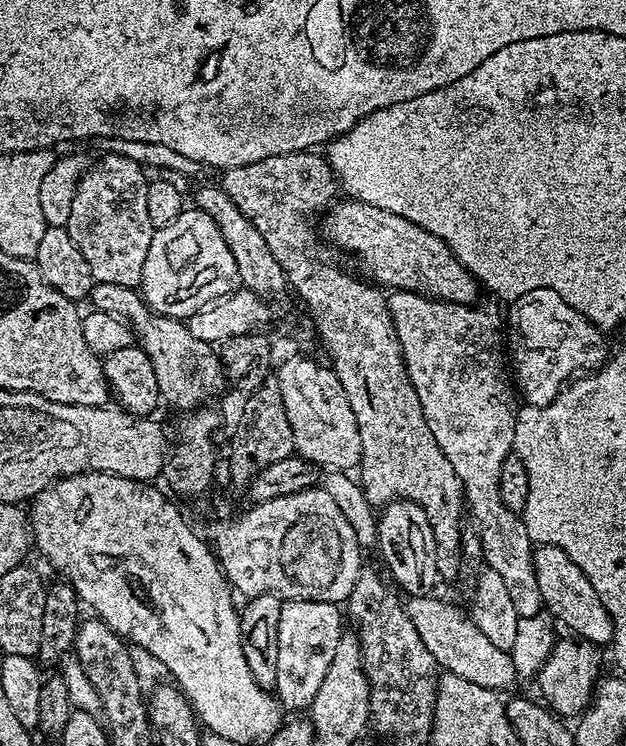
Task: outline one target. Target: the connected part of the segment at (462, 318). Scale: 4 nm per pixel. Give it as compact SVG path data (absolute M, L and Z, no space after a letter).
M399 290L393 291L388 296L388 309L396 327L396 340L400 343L400 352L404 356L404 366L407 368L410 382L422 402L422 414L426 418L426 426L430 426L430 434L434 434L434 442L438 442L442 454L446 454L450 466L454 466L454 474L462 482L466 512L469 517L472 515L473 525L471 524L471 527L474 529L478 539L480 539L480 556L482 560L485 560L483 563L494 570L494 574L499 574L502 577L502 582L506 586L506 591L514 610L518 610L520 618L525 620L531 616L541 615L544 608L542 594L538 590L538 578L534 574L534 562L532 561L534 545L523 519L517 513L506 510L506 502L502 502L502 494L498 494L498 474L502 471L502 462L506 462L506 458L513 455L512 443L514 442L514 426L516 425L516 413L518 411L518 392L510 379L509 369L506 367L506 332L502 327L501 313L499 316L494 309L483 308L482 304L480 302L475 304L452 304L448 300L433 300L431 296L423 296L421 292L401 292Z

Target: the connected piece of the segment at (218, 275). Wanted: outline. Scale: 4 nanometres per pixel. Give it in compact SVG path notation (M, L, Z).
M195 206L184 211L166 226L155 229L142 266L139 291L158 316L187 318L213 302L237 291L238 267L214 219Z

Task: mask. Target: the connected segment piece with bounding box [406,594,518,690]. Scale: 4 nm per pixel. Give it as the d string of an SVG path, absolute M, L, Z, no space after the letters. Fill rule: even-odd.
M436 594L408 596L406 607L410 622L414 622L414 630L418 630L418 638L422 638L426 650L430 650L430 654L434 654L437 665L444 672L458 674L458 678L466 678L466 682L474 682L474 686L486 686L497 690L505 690L504 688L510 687L515 680L518 680L511 655L498 650L498 646L494 646L494 642L490 642L490 638L486 638L486 634L482 634L482 630L478 630L478 626L465 609L463 612L462 609L455 608L454 605L447 604L444 600L439 600Z

